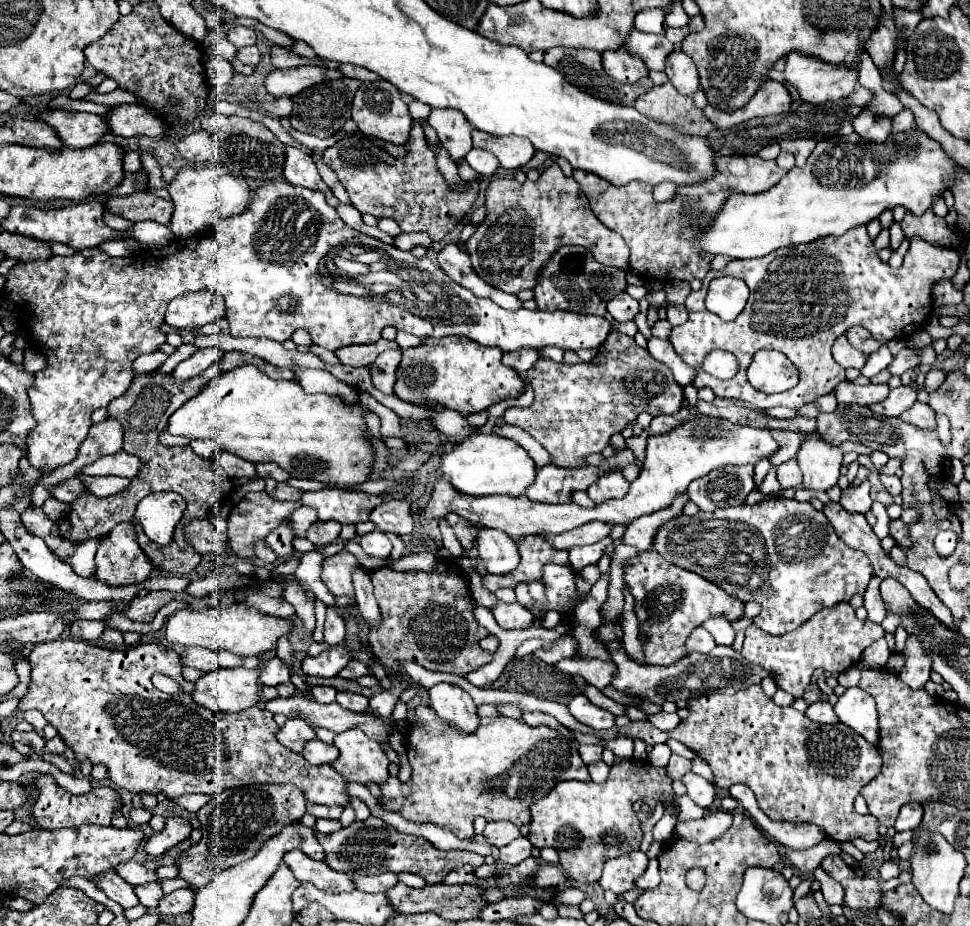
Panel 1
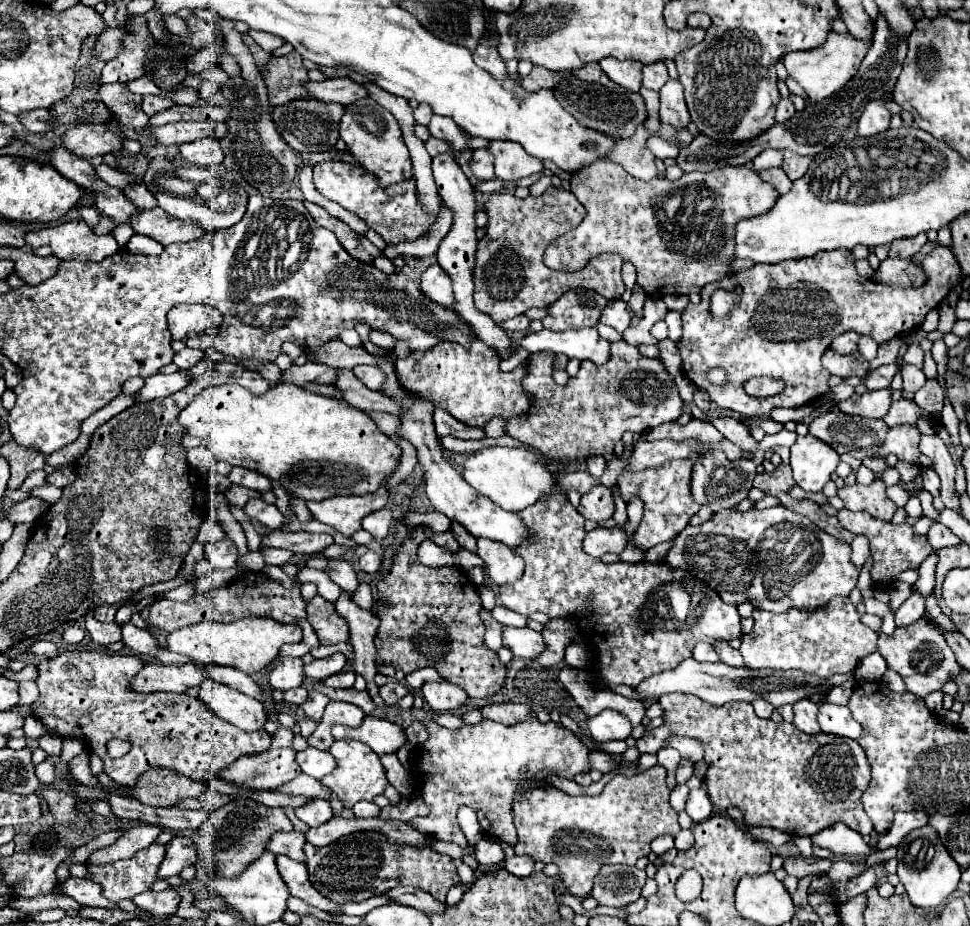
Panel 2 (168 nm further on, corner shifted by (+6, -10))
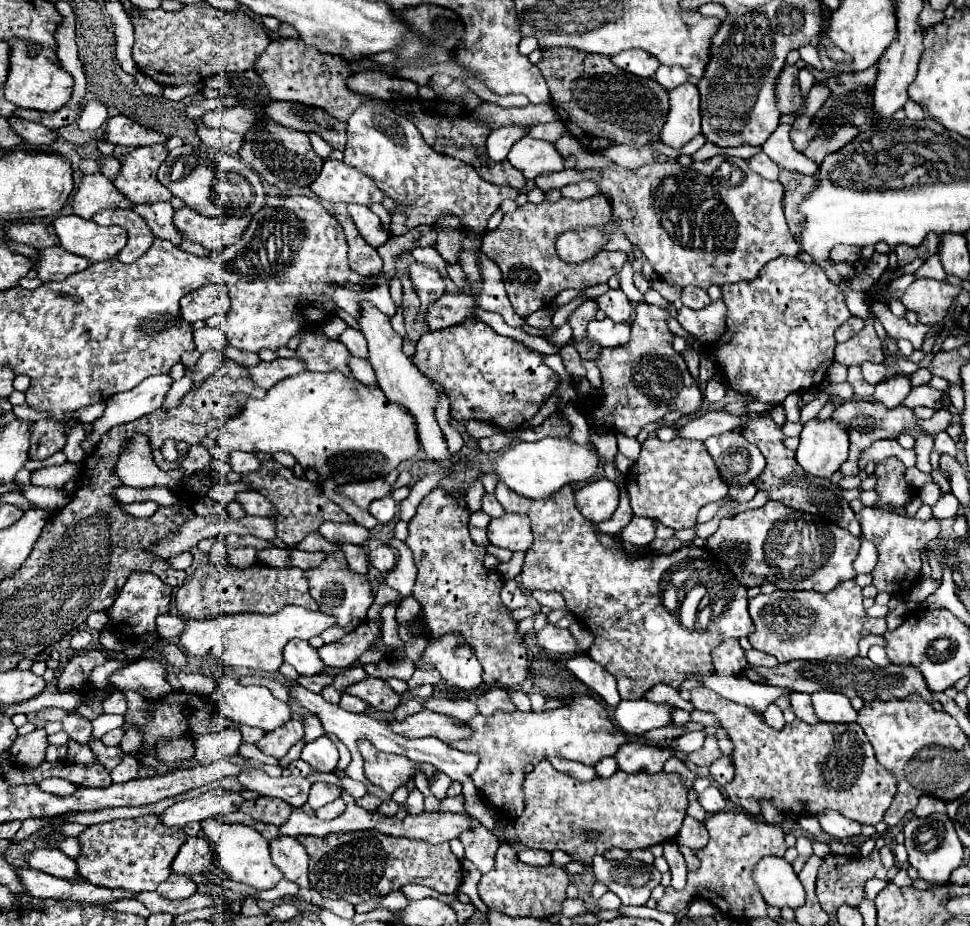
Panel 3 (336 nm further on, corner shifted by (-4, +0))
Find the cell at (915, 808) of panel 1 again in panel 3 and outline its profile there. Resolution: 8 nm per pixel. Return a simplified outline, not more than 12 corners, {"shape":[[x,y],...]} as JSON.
{"shape":[[919,797],[915,815],[926,818],[946,813],[946,802],[937,797]]}

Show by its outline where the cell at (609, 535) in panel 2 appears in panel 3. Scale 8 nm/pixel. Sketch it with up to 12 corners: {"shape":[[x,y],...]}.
{"shape":[[633,517],[619,537],[635,545],[655,539],[655,521]]}

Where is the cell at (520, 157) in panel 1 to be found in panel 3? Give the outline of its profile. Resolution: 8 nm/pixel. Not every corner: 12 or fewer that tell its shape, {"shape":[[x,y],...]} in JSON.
{"shape":[[529,135],[507,159],[527,179],[563,171],[555,145]]}

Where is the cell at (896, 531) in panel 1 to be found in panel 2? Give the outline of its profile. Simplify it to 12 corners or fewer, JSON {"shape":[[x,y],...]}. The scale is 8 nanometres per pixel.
{"shape":[[837,511],[851,533],[869,537],[875,585],[917,569],[933,553],[907,523]]}

